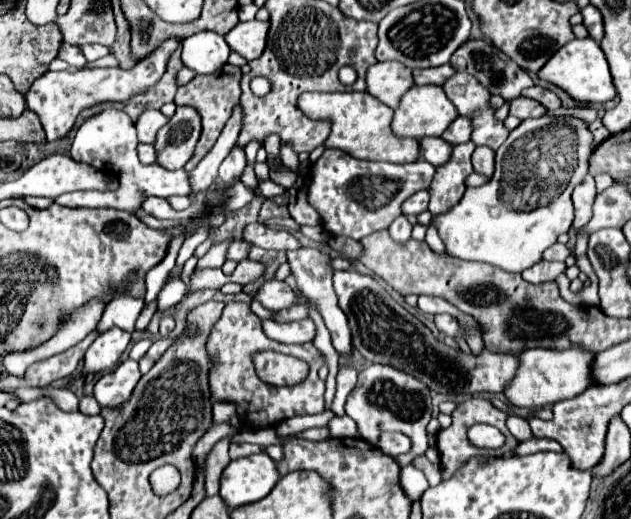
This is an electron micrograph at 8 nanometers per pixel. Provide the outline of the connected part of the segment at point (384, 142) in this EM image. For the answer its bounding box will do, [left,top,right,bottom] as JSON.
[298,93,420,163]

